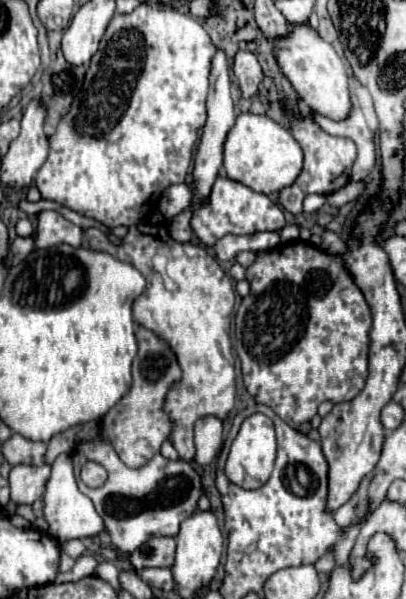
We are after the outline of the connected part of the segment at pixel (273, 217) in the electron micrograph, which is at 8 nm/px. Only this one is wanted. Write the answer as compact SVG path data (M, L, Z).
M218 177L212 193L210 203L206 207L200 207L192 215L192 231L200 239L202 245L212 247L220 237L232 233L232 235L250 235L256 231L280 231L286 227L284 211L272 203L272 199L264 193L256 193L248 189L246 185L232 181L228 177Z

